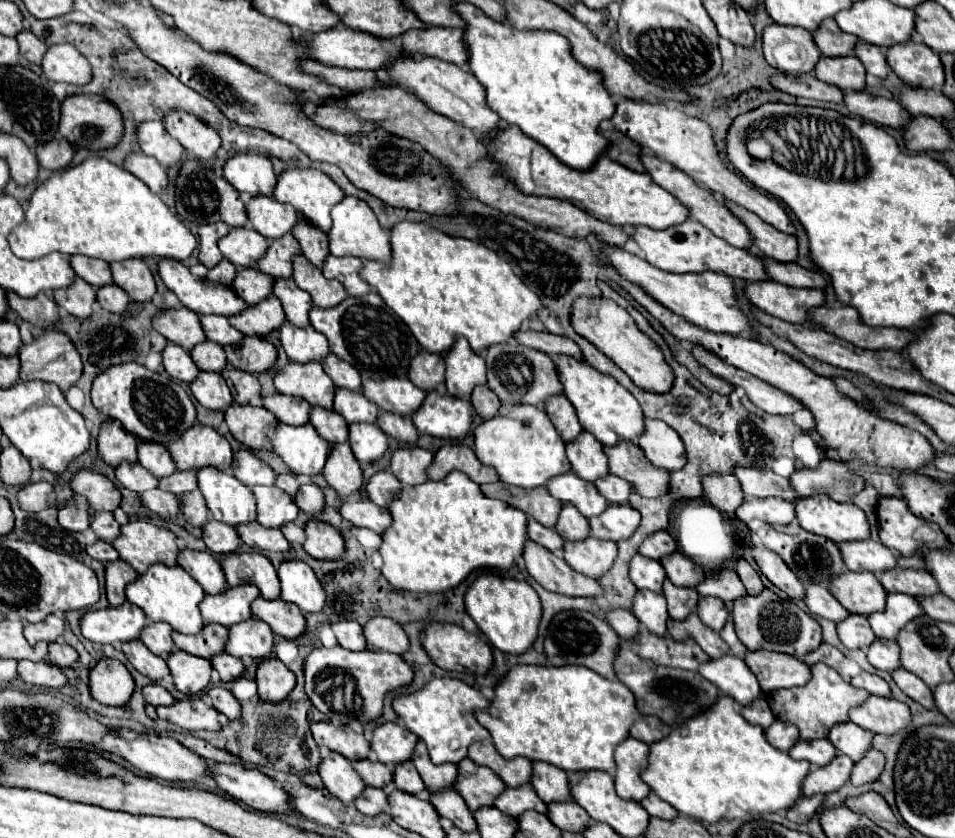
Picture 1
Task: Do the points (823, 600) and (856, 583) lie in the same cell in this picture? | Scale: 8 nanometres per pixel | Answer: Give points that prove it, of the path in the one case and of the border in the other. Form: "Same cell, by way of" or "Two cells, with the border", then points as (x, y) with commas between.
Two cells, with the border (827, 587), (830, 594), (851, 613)

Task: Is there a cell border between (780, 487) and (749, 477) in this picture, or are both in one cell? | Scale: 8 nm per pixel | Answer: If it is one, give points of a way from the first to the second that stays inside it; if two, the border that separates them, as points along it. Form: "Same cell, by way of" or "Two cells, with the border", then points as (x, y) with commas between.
Same cell, by way of (764, 485)

